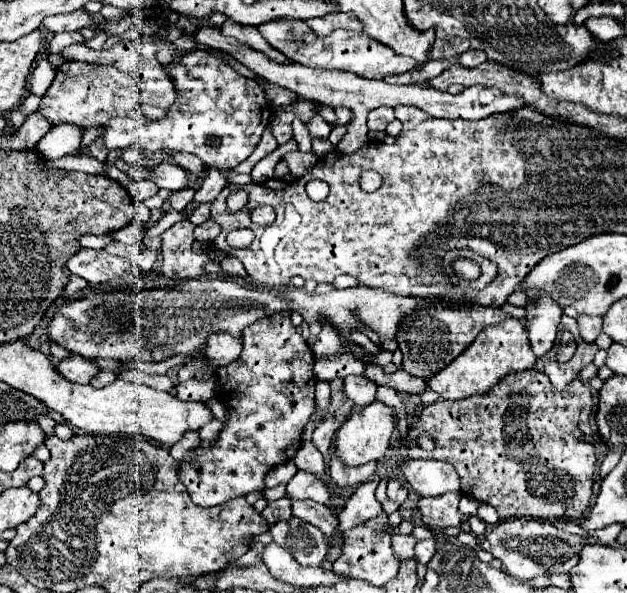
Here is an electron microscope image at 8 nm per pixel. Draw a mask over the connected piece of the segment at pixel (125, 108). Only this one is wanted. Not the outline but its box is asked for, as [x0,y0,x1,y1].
[39,16,177,128]

